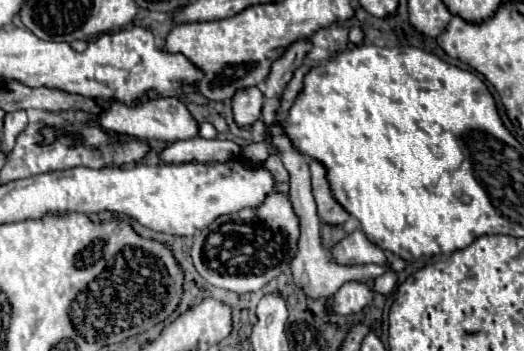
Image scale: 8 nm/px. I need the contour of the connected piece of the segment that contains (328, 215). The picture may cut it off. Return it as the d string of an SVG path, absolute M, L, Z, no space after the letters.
M312 162L310 170L312 170L312 190L314 190L318 216L320 216L322 224L328 224L328 226L344 224L350 218L350 214L332 198L324 166L320 162Z

